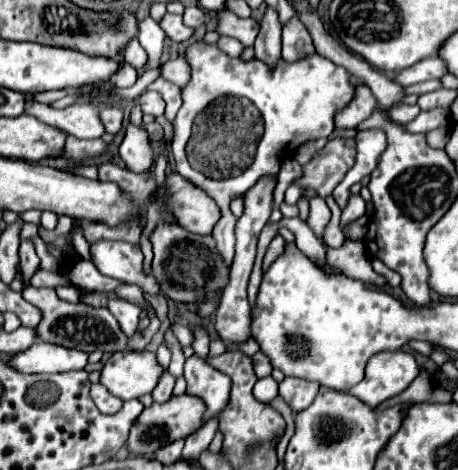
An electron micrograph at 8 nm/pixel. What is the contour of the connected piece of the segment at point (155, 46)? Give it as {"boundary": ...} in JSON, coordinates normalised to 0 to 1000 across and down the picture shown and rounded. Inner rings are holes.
{"boundary":[[[319,34],[301,51],[301,85],[323,115],[323,136],[299,149],[303,162],[319,149],[336,149],[349,140],[349,123],[354,123],[354,106],[358,106],[358,81],[362,81],[358,64],[328,34]]]}

